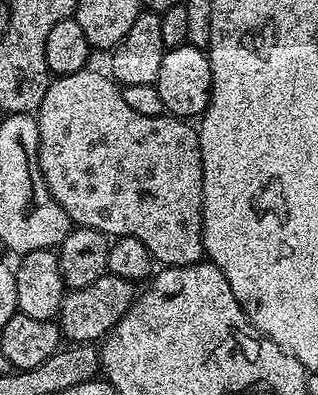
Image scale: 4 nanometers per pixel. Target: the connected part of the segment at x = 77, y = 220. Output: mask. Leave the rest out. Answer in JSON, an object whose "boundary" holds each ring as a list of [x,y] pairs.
{"boundary":[[[87,67],[72,75],[54,77],[40,107],[36,110],[38,130],[40,131],[38,168],[44,175],[48,191],[54,196],[56,203],[60,203],[60,207],[64,207],[64,211],[70,216],[71,222],[75,226],[95,229],[111,239],[116,237],[140,239],[140,243],[144,243],[144,247],[148,247],[155,262],[162,267],[199,264],[204,257],[202,246],[202,156],[195,126],[169,115],[160,117],[136,115],[136,111],[132,111],[132,107],[128,107],[128,103],[124,103],[124,95],[118,82],[105,72],[102,73],[97,73],[93,67]]]}

